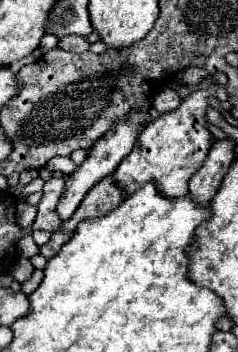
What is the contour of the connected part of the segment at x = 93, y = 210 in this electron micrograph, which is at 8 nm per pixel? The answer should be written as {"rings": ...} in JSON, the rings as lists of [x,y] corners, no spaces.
{"rings":[[[108,175],[104,177],[100,183],[96,183],[88,193],[86,197],[82,199],[80,207],[76,209],[76,213],[72,215],[70,221],[66,221],[64,229],[66,231],[74,231],[76,225],[84,219],[90,219],[90,217],[100,217],[100,215],[106,215],[108,211],[112,211],[114,207],[118,207],[124,199],[124,191],[116,185],[114,177]]]}

